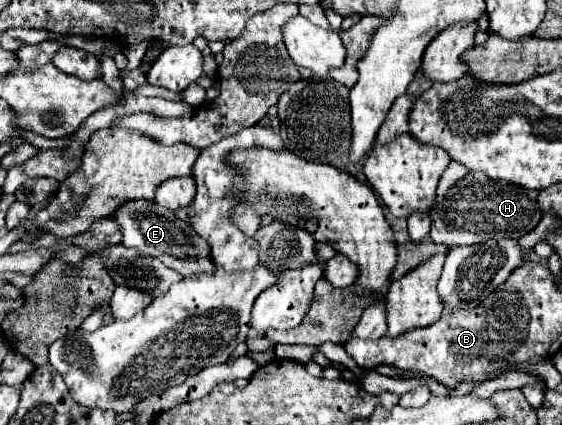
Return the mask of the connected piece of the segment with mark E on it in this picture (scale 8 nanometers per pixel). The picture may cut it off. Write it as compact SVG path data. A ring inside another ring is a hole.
M145 199L127 201L115 211L113 219L121 225L123 231L121 243L125 247L135 247L143 255L165 261L167 267L179 271L183 277L193 277L195 273L213 273L215 265L213 259L209 257L207 241L197 233L193 233L193 229L189 229L189 223L177 219L173 211L157 205L155 201L145 201Z

